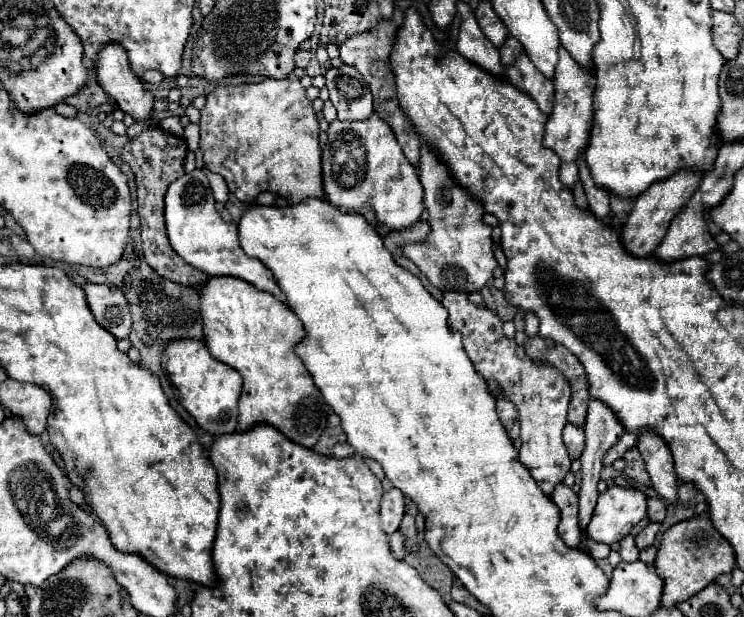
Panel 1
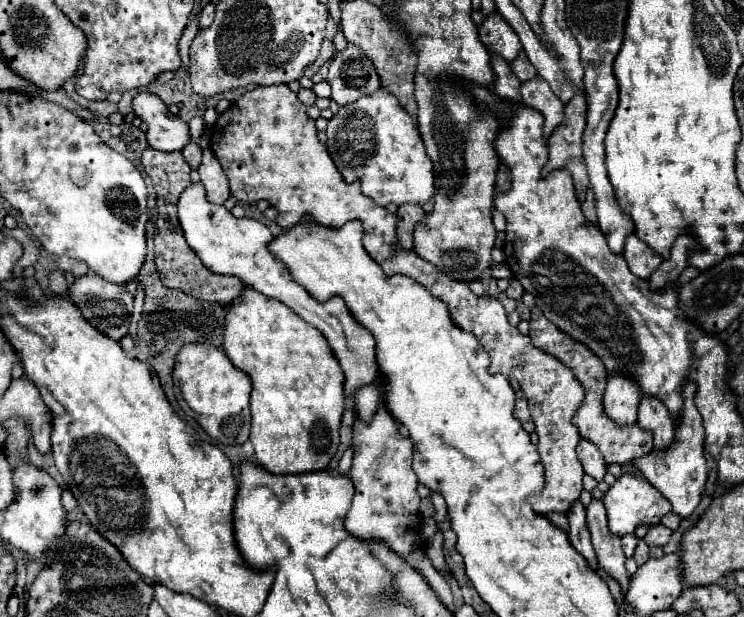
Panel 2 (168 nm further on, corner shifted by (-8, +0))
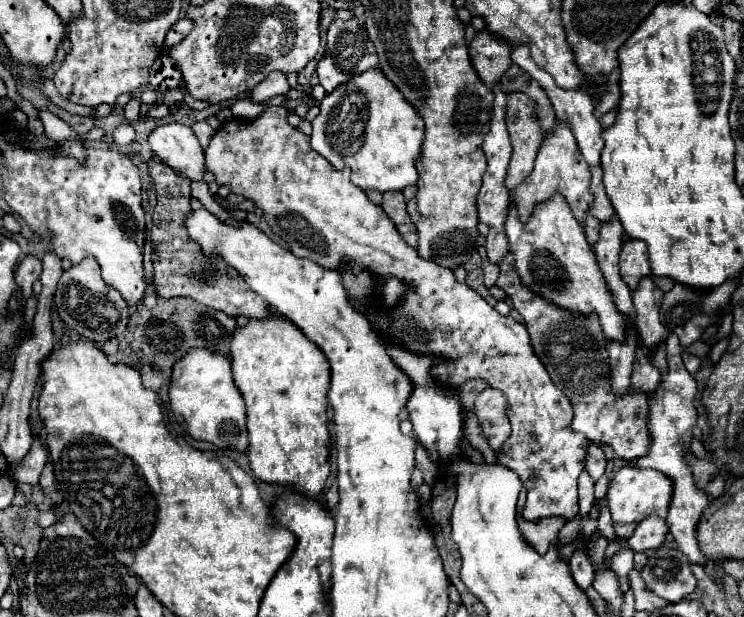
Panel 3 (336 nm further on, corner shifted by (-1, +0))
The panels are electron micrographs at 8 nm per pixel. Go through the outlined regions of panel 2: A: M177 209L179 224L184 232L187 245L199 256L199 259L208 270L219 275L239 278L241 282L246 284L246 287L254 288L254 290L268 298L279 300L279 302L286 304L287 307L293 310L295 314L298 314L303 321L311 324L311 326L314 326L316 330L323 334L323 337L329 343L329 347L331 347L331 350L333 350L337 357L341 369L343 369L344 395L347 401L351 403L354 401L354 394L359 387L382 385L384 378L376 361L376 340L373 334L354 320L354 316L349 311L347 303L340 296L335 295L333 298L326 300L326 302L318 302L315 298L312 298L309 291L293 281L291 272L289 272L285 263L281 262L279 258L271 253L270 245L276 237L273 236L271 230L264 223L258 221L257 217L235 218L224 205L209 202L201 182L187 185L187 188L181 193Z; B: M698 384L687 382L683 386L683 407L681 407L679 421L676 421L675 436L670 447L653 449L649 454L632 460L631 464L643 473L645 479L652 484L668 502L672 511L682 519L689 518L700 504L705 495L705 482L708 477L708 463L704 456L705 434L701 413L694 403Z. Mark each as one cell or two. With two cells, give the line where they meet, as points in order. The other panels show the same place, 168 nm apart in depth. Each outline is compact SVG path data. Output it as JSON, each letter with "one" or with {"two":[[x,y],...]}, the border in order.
{"A":"one","B":"one"}

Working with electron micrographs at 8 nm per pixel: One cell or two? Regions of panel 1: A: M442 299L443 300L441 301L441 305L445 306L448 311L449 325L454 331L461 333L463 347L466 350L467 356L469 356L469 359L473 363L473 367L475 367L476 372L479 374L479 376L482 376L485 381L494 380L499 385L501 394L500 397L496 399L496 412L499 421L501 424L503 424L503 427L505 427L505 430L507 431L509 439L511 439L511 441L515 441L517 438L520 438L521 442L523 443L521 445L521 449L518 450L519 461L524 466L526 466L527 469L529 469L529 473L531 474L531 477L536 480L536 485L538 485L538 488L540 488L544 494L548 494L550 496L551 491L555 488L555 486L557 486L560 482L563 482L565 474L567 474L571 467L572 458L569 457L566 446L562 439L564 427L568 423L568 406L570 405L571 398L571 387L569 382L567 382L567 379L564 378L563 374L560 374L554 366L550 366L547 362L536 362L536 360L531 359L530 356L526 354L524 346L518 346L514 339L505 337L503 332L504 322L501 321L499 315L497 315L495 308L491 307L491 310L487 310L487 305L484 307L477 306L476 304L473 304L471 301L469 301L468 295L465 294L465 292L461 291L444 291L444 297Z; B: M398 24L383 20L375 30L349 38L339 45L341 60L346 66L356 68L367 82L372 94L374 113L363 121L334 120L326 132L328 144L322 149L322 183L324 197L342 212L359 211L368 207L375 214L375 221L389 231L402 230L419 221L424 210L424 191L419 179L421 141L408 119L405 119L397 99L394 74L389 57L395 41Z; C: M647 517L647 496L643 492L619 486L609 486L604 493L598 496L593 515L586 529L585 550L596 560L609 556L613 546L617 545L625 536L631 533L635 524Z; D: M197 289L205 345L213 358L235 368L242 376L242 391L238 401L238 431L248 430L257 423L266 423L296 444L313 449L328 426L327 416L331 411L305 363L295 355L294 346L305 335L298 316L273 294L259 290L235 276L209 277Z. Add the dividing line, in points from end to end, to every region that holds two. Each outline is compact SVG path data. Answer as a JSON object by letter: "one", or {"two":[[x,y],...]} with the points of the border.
{"A":{"two":[[499,398],[506,399],[514,405],[520,437]]},"B":{"two":[[374,113],[387,124],[406,159],[418,170]]},"C":{"two":[[586,537],[588,536],[594,541],[607,543],[612,546]]},"D":"one"}

